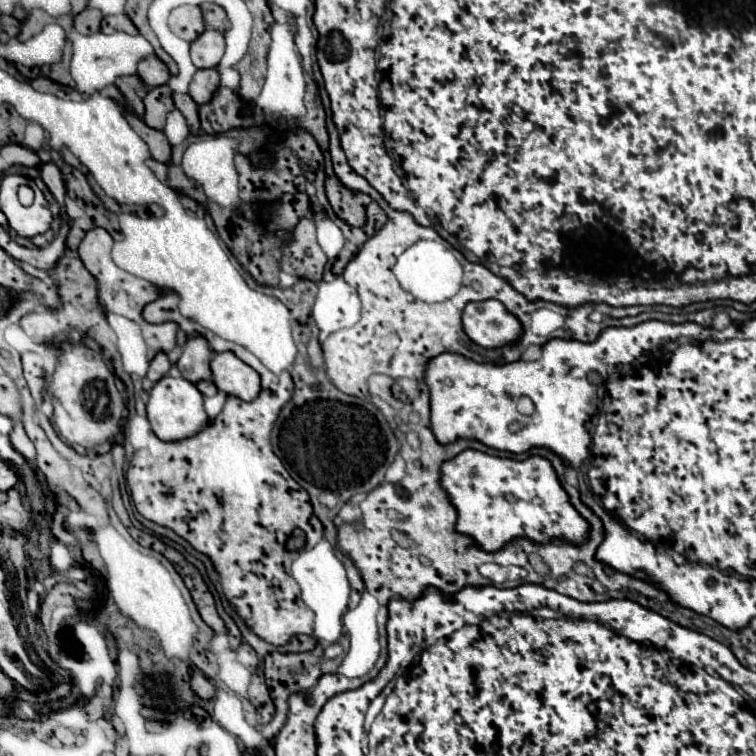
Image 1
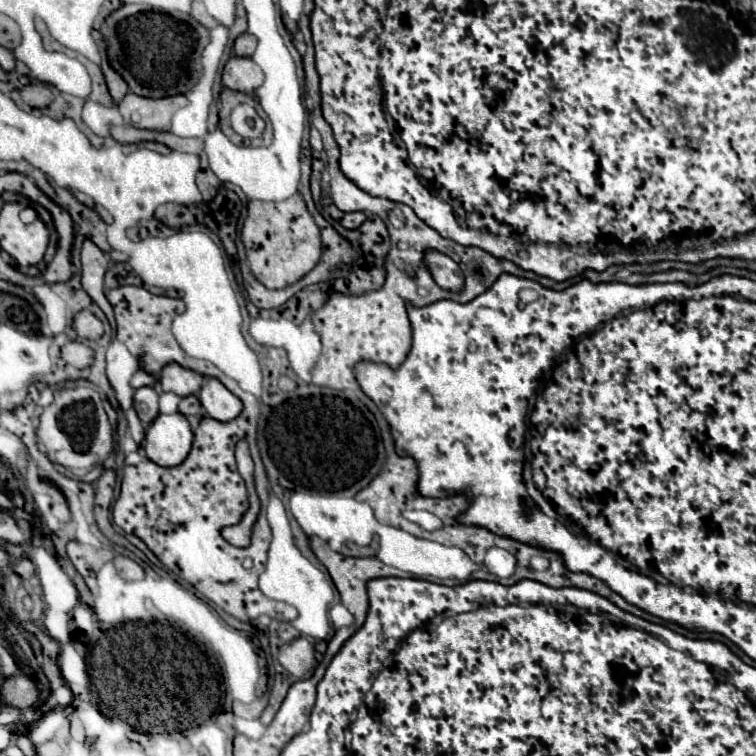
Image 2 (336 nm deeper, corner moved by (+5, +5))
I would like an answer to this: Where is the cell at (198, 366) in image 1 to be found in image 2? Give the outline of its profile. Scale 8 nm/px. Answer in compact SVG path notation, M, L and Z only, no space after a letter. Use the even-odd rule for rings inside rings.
M168 364L160 372L160 384L164 392L174 392L178 396L192 396L198 394L200 386L204 384L204 376L178 364Z

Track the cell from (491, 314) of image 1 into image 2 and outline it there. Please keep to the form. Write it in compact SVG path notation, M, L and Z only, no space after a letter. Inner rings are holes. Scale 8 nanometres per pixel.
M424 250L424 262L434 278L434 282L440 288L446 290L460 290L464 284L464 276L460 266L448 258L446 254L440 254L438 250Z

